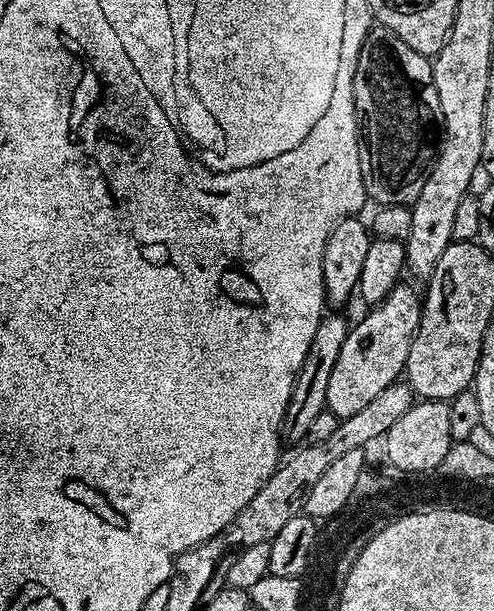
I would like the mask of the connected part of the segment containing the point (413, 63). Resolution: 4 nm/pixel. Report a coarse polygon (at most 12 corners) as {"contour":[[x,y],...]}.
{"contour":[[382,25],[353,77],[361,181],[415,203],[441,116],[428,56]]}

